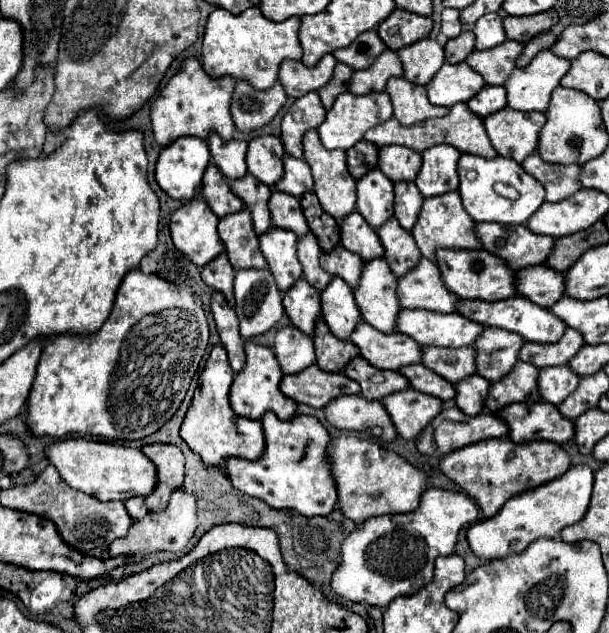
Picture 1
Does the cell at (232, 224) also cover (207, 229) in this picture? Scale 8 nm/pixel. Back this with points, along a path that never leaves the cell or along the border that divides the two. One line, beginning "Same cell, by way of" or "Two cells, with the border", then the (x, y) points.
Two cells, with the border (220, 218), (218, 224), (218, 232), (219, 237), (223, 240), (226, 252)

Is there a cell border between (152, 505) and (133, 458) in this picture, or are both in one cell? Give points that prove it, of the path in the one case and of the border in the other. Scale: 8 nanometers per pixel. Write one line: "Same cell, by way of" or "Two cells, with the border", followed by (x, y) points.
Two cells, with the border (140, 448), (146, 455), (146, 458), (151, 459), (152, 464), (155, 464), (156, 474), (158, 475), (156, 489), (152, 492), (152, 495), (146, 498)

